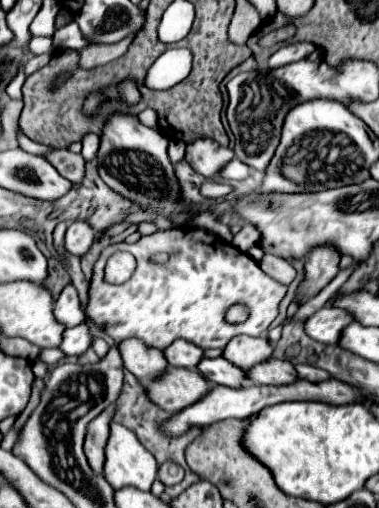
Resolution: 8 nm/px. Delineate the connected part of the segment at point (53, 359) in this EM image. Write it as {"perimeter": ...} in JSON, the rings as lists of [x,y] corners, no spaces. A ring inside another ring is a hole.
{"perimeter":[[[59,348],[42,349],[35,360],[44,361],[47,365],[53,365],[57,364],[63,357],[65,355]]]}

